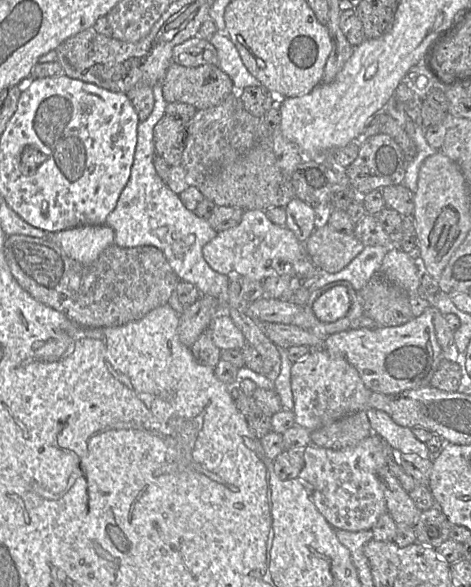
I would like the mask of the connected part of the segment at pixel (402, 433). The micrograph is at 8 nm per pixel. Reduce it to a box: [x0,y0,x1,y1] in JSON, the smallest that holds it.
[366,408,433,459]

